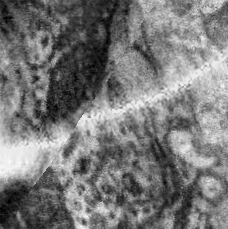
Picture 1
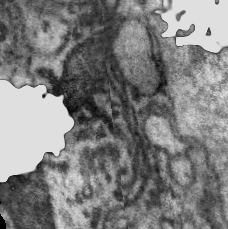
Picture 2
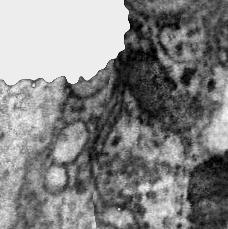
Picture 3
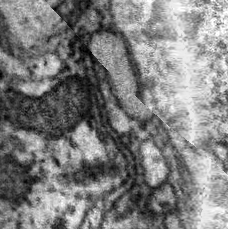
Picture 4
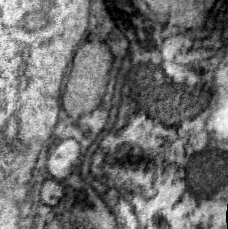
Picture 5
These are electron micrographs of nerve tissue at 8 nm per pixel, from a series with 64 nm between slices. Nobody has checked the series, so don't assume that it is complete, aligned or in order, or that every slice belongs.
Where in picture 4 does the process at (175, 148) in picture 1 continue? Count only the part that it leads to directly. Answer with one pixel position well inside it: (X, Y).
(156, 169)

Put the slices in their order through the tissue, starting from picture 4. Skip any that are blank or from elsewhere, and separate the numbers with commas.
4, 5, 3, 2, 1

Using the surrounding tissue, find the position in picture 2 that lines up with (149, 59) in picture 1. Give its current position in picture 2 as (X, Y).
(154, 36)

